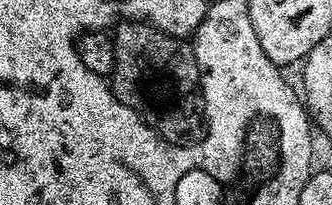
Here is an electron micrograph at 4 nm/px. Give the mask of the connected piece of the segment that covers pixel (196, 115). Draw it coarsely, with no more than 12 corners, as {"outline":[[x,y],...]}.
{"outline":[[132,20],[112,87],[170,146],[204,132],[200,60]]}

